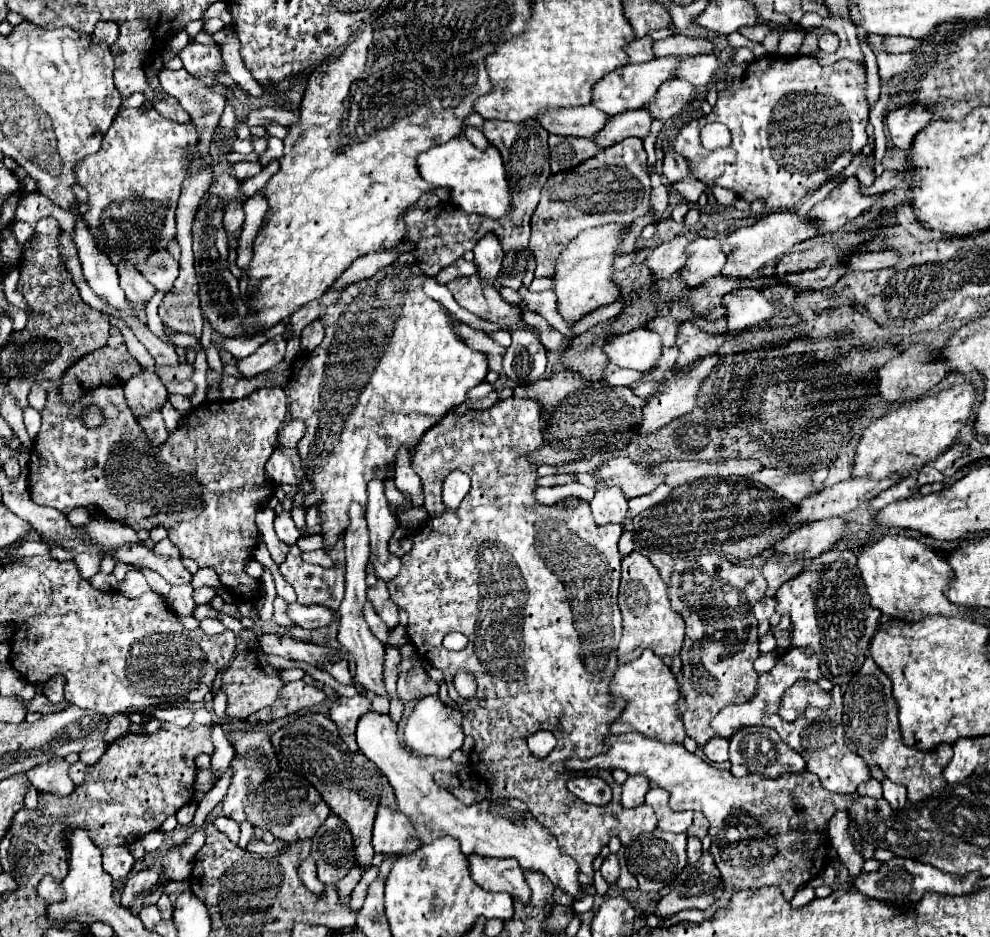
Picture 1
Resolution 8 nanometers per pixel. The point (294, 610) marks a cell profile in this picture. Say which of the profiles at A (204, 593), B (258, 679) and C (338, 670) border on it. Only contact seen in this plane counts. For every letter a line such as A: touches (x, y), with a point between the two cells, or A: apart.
A: apart
B: apart
C: apart

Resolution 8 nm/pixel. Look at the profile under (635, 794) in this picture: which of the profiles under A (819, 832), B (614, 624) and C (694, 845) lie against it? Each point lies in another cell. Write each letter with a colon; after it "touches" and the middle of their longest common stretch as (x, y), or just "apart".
A: touches (644, 778)
B: touches (621, 802)
C: apart

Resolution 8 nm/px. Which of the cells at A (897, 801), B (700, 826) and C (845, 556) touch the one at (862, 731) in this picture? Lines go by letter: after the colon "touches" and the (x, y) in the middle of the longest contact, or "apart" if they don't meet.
A: touches (900, 784)
B: apart
C: touches (855, 672)

